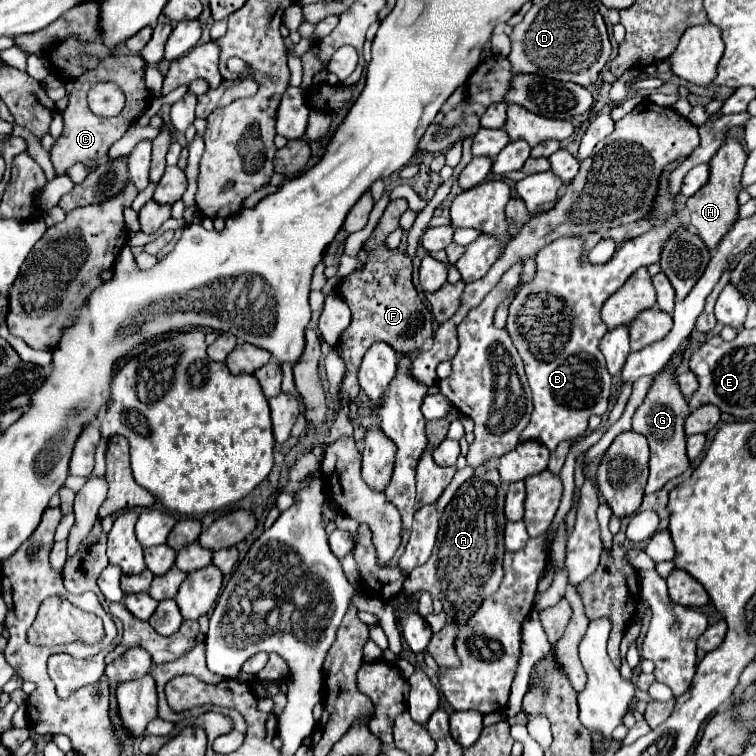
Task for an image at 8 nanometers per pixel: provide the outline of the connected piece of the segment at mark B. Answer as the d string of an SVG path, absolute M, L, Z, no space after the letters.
M670 216L662 224L654 226L646 234L628 240L624 246L620 246L614 256L606 264L590 264L590 262L580 262L582 258L582 248L584 248L584 238L582 236L568 236L568 238L558 238L556 242L544 246L536 254L536 274L534 280L524 284L516 298L510 304L510 316L508 316L508 334L524 362L526 368L526 378L532 388L532 402L534 402L534 412L528 422L528 426L520 432L520 442L522 440L538 440L548 446L548 450L556 450L558 442L568 440L568 438L580 438L586 428L588 428L588 418L592 414L602 416L608 410L608 398L610 398L610 388L612 388L612 376L608 374L604 366L604 356L598 348L602 336L608 332L606 324L600 318L602 304L628 280L632 272L636 272L640 266L650 266L660 260L664 242L668 238L676 238L678 230L684 226L684 220L680 216Z

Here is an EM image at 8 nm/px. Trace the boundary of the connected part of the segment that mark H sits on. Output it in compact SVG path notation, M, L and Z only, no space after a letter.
M728 136L724 140L724 146L720 146L720 150L708 162L708 166L710 166L708 182L686 202L686 208L690 210L690 224L698 230L700 238L704 240L704 244L710 250L716 248L716 244L720 242L724 232L734 224L734 220L738 216L738 192L740 192L740 176L742 176L744 162L746 162L744 146L740 144L738 138Z

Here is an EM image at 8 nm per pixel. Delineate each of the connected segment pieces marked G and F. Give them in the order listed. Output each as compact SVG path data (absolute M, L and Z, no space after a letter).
M662 372L650 386L642 406L636 410L632 418L632 430L644 434L650 446L650 476L644 488L646 494L660 490L668 480L680 476L690 466L690 460L686 456L686 436L684 436L684 420L688 418L688 414L690 408L674 380L674 374Z
M404 198L392 200L388 204L384 216L380 218L380 222L376 226L376 230L372 232L372 236L364 244L364 248L368 250L366 266L358 272L352 272L344 280L340 280L334 288L334 292L338 296L342 296L344 302L348 304L348 308L352 310L352 324L346 330L344 340L348 336L352 336L350 344L358 346L358 348L338 348L338 354L346 362L346 374L344 374L342 386L340 386L340 410L336 414L334 426L330 428L326 444L334 442L340 436L352 436L352 424L348 418L348 408L350 408L350 402L360 392L356 372L360 368L360 362L362 362L366 350L376 342L386 342L398 354L412 354L412 352L420 352L424 340L432 336L432 314L422 304L416 288L412 286L412 260L410 260L410 256L406 256L404 252L398 252L398 250L390 250L386 246L386 236L398 228L398 220L406 210L408 210L408 202Z

